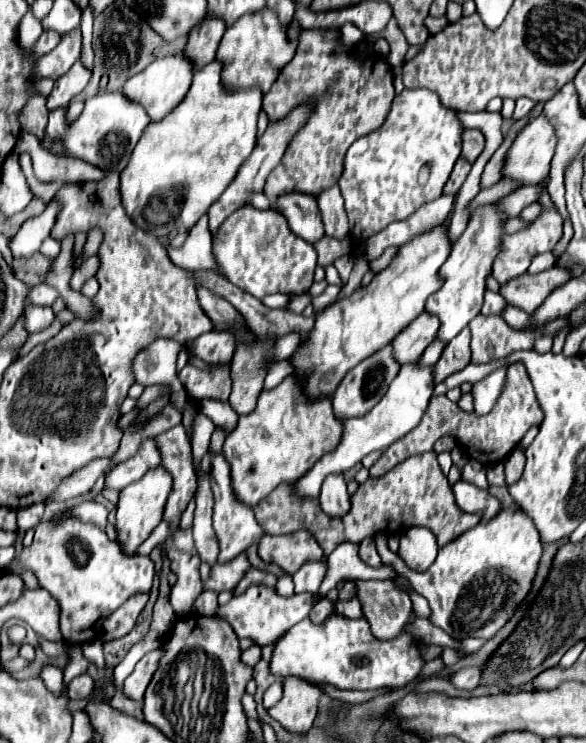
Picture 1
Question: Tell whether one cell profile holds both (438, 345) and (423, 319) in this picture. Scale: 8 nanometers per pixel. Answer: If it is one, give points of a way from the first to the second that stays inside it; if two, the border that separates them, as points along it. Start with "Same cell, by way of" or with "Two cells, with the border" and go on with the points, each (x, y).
Two cells, with the border (419, 362), (425, 349), (438, 338)

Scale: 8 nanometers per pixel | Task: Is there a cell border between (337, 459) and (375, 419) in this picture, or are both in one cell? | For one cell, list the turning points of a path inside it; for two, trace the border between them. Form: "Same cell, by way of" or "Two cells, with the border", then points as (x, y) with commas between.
Same cell, by way of (355, 439)

